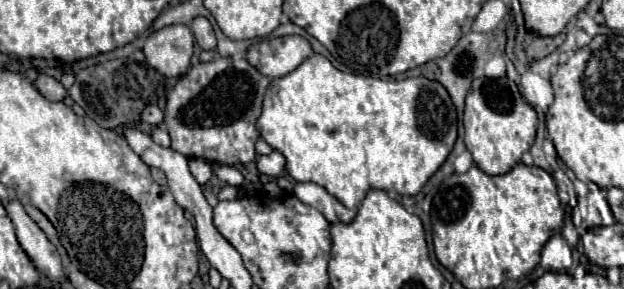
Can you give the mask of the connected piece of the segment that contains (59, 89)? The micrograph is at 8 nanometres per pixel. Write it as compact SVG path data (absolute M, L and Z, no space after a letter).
M44 73L38 75L38 79L36 79L34 85L36 85L36 89L38 89L46 99L50 99L50 101L64 101L64 97L68 95L68 91L64 89L64 85L62 85L60 81L56 81L54 77L44 75Z

